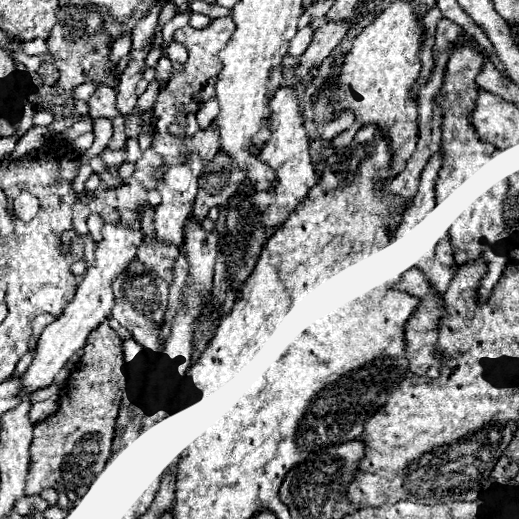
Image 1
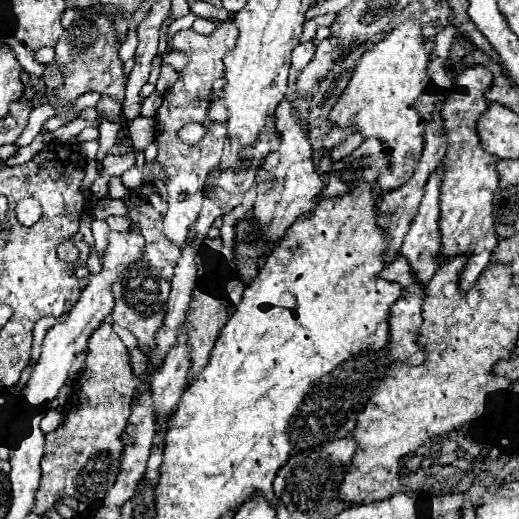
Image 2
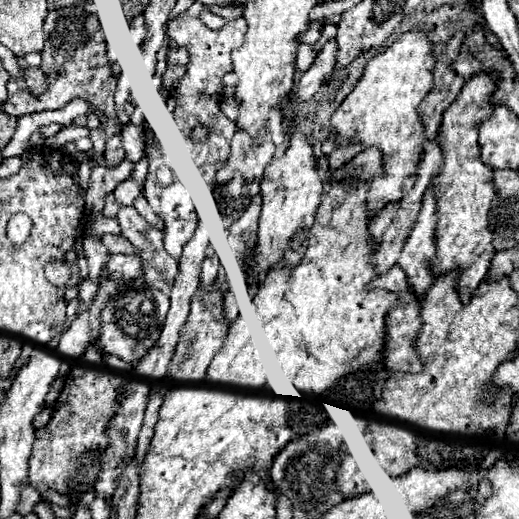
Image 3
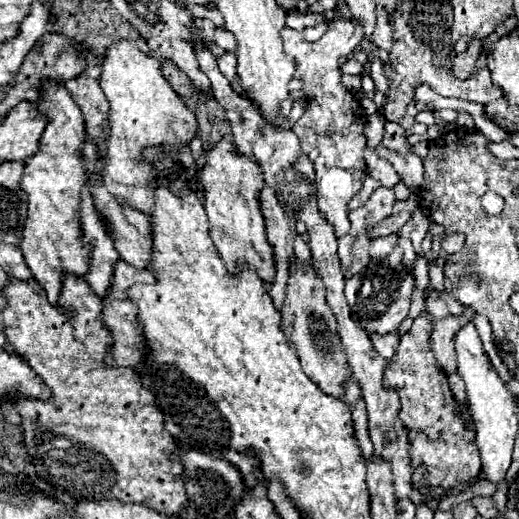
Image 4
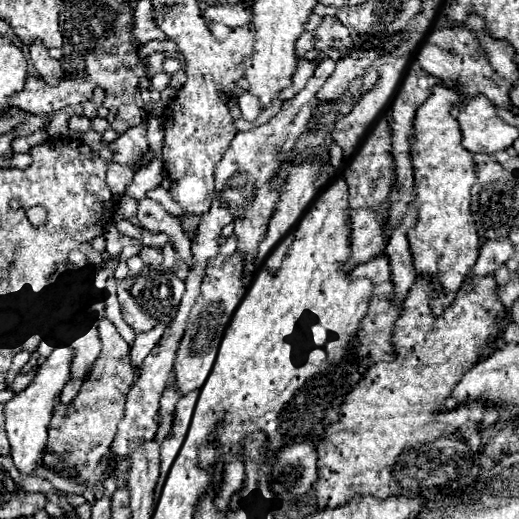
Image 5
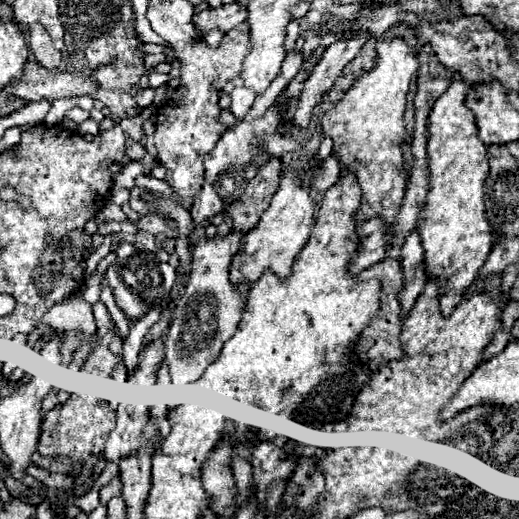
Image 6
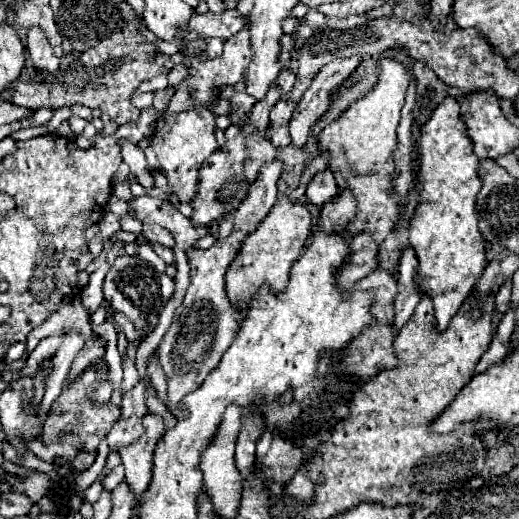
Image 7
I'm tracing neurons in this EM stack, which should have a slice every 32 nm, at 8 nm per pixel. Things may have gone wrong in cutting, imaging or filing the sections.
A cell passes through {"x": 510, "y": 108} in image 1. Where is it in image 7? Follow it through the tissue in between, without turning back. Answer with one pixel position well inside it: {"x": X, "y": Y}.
{"x": 489, "y": 129}

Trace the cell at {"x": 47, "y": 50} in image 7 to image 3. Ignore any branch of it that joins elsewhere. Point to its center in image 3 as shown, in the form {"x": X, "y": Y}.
{"x": 37, "y": 82}

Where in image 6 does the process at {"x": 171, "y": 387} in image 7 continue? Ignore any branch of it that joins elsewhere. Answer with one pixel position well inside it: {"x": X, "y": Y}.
{"x": 209, "y": 311}

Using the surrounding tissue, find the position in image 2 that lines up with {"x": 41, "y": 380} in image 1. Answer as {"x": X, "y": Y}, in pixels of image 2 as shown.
{"x": 47, "y": 388}

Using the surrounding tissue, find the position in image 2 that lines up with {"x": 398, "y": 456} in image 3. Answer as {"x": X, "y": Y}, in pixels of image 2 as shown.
{"x": 383, "y": 481}

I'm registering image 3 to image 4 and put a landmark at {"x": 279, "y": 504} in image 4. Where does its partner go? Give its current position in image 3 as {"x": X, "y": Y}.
{"x": 231, "y": 489}

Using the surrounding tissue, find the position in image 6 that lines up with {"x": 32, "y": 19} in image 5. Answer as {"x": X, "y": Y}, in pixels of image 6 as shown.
{"x": 34, "y": 9}

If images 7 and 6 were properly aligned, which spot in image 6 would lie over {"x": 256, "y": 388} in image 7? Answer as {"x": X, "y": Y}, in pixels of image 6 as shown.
{"x": 258, "y": 381}

